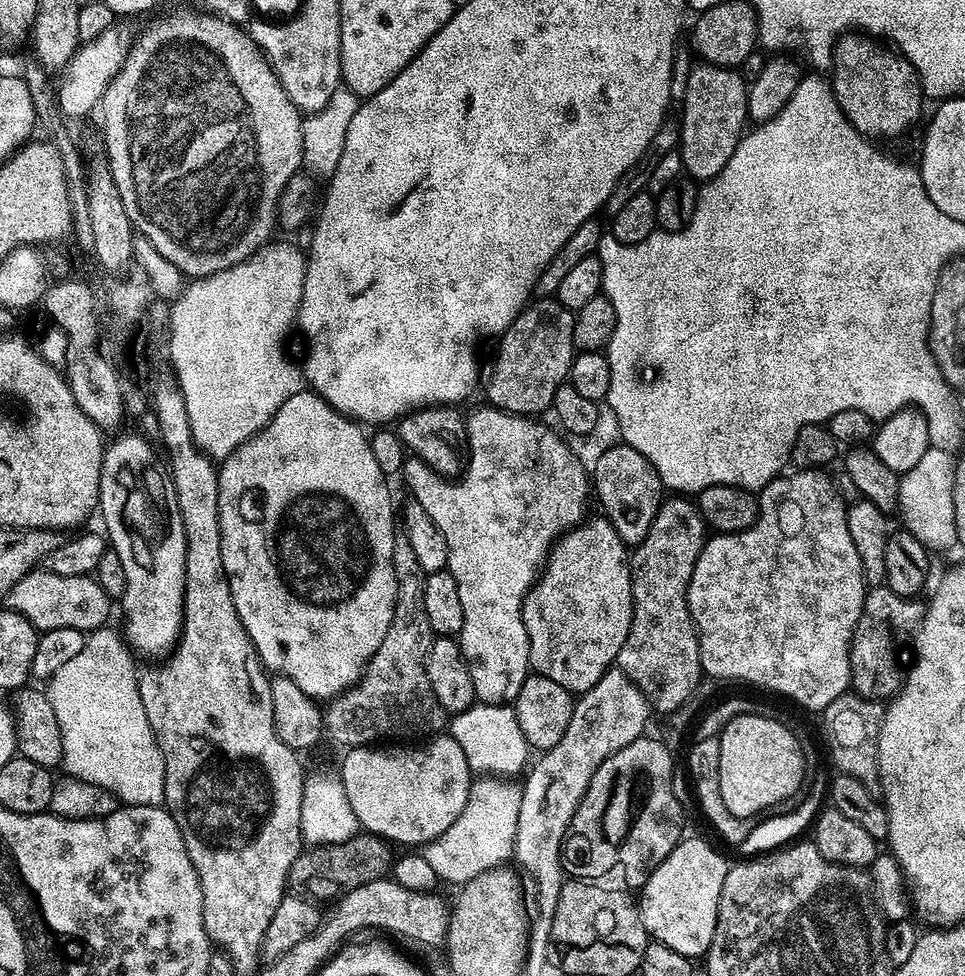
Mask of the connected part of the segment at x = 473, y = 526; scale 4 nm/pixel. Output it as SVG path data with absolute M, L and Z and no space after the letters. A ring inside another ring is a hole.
M491 406L483 407L474 409L472 413L470 411L467 413L466 463L463 465L459 476L455 478L440 476L428 464L424 464L416 456L409 455L404 461L402 481L404 480L405 486L412 491L409 492L411 499L419 502L422 510L426 510L426 514L430 514L430 518L438 526L438 530L442 534L442 538L446 540L446 550L448 551L448 566L446 570L454 578L458 588L458 599L462 602L462 630L458 637L460 657L464 660L464 669L468 671L470 676L473 697L482 704L503 704L530 675L528 635L520 614L524 599L529 590L532 589L533 584L535 584L537 576L540 575L548 559L548 554L552 551L553 544L564 533L572 531L585 519L585 517L583 518L584 499L590 496L590 476L586 468L584 472L579 458L568 449L567 442L569 443L569 441L559 431L556 431L557 433L551 432L546 425L539 424L541 421L536 418L514 416L510 412L501 412L499 408Z

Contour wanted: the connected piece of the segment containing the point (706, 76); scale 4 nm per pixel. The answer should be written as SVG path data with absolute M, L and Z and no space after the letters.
M700 62L697 65L684 80L684 109L678 119L678 155L683 171L689 172L693 181L707 182L726 166L745 131L748 88L739 71L719 68L717 64Z

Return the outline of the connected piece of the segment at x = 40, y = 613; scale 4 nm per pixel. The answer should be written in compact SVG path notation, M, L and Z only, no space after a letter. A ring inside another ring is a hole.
M33 570L10 590L6 604L11 611L25 616L40 632L69 628L87 634L109 623L113 601L92 576L63 576Z

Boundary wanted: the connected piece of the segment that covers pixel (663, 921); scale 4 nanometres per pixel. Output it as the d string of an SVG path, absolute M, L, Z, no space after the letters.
M698 837L681 839L674 850L663 860L653 872L648 875L643 888L638 892L638 907L642 926L655 943L668 946L678 954L689 958L703 957L714 938L716 918L718 916L718 898L722 894L722 882L726 878L730 864L724 861L710 845Z

